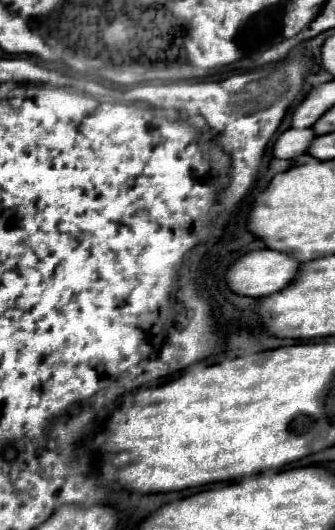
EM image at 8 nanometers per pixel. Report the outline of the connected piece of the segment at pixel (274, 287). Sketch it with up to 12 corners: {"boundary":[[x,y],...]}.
{"boundary":[[253,250],[225,272],[227,288],[261,298],[285,288],[299,262]]}

